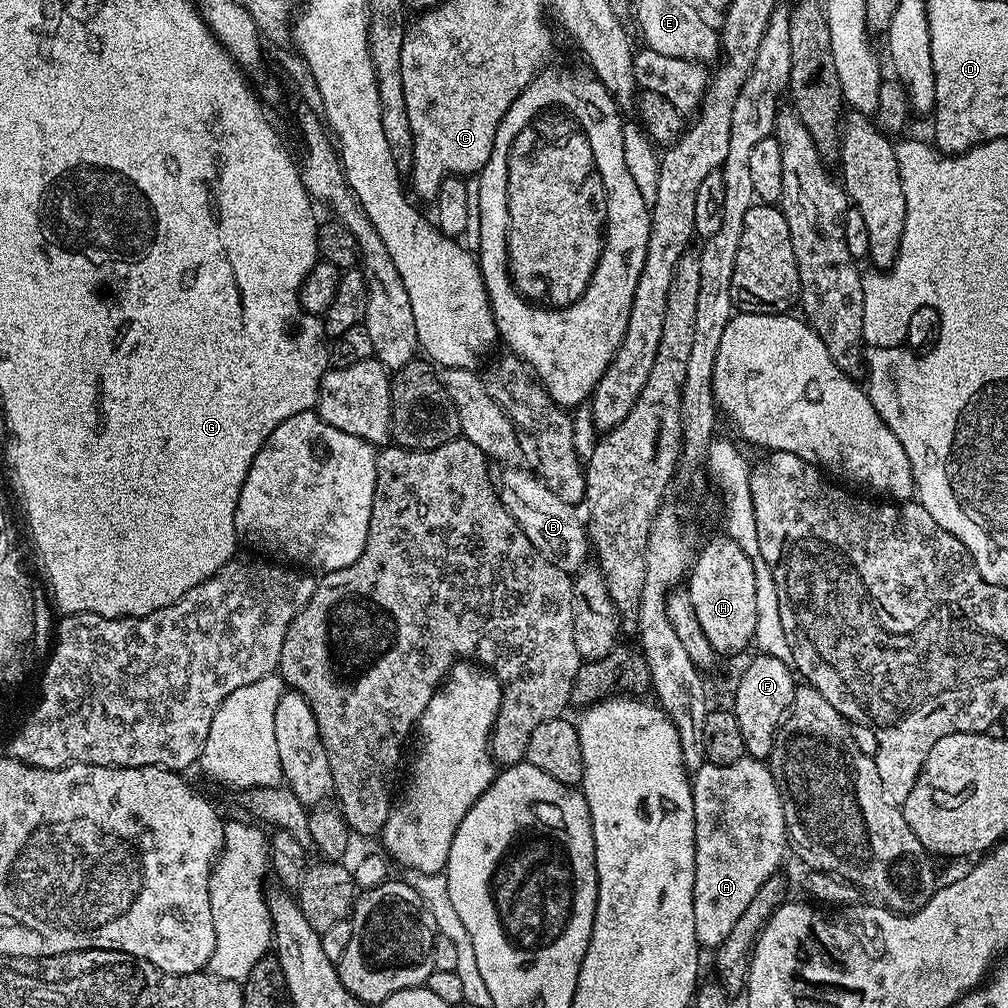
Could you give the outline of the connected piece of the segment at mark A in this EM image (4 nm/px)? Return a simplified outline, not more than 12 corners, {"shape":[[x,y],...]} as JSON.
{"shape":[[701,763],[694,934],[715,950],[789,847],[767,763]]}

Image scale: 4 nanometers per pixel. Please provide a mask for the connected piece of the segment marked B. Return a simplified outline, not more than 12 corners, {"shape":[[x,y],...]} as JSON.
{"shape":[[535,471],[495,473],[502,506],[569,574],[590,556],[582,516]]}

